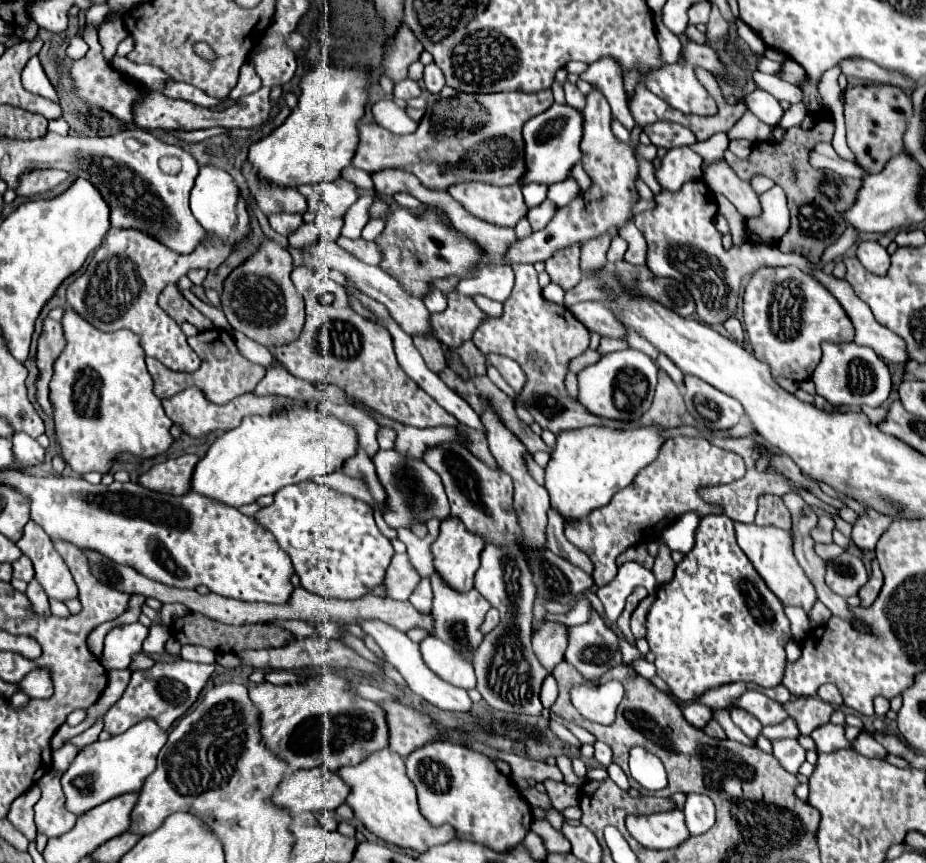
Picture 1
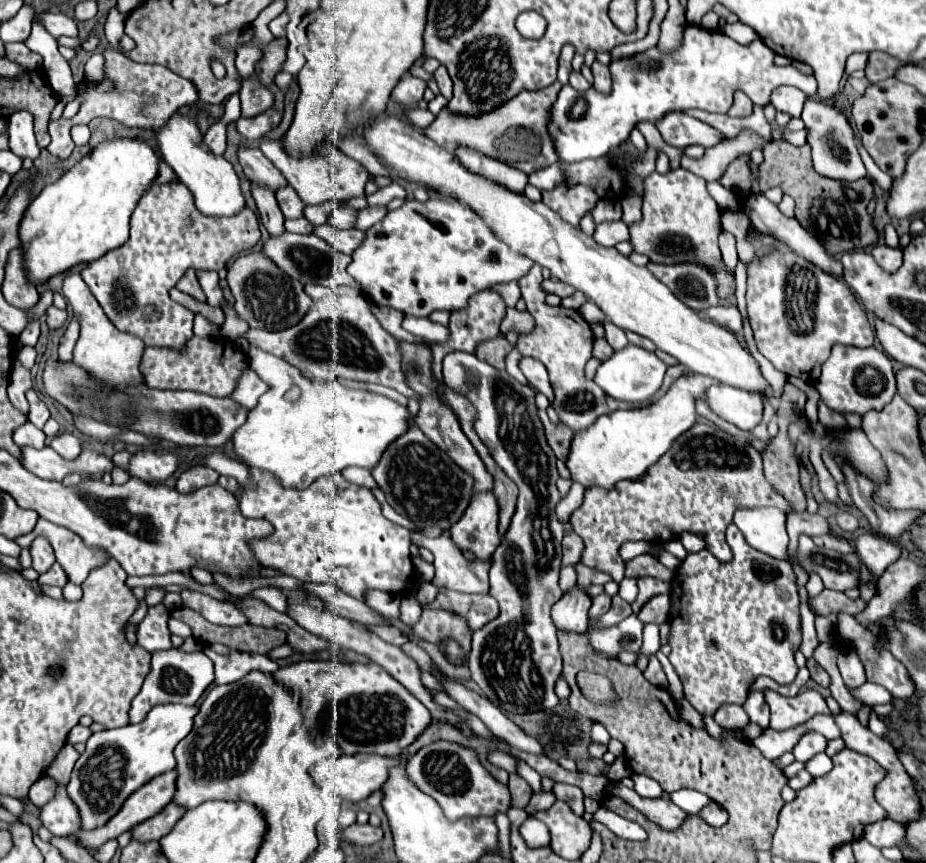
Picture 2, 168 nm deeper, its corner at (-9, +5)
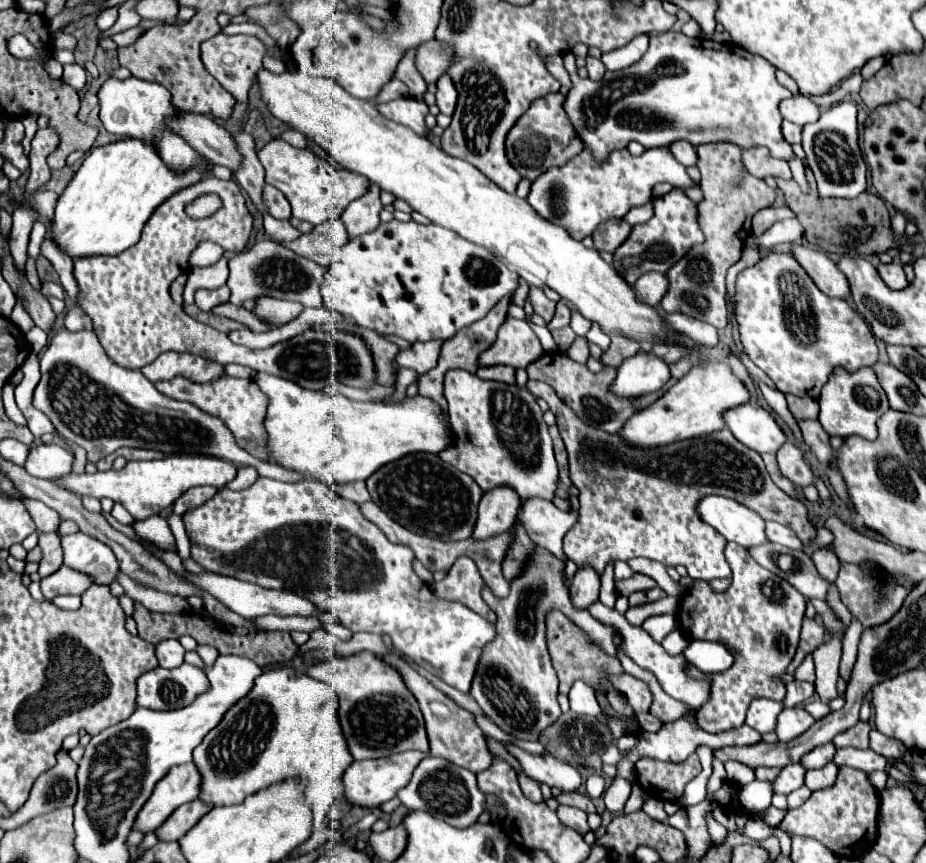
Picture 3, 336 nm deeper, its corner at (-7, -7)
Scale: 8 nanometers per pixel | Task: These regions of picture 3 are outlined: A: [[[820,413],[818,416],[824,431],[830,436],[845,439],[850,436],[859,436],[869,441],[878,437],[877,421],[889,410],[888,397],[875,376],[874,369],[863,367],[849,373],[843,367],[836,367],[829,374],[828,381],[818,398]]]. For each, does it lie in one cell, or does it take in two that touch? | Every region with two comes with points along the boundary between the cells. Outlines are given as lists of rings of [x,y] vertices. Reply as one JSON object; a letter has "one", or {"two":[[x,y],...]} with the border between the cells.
{"A":"one"}

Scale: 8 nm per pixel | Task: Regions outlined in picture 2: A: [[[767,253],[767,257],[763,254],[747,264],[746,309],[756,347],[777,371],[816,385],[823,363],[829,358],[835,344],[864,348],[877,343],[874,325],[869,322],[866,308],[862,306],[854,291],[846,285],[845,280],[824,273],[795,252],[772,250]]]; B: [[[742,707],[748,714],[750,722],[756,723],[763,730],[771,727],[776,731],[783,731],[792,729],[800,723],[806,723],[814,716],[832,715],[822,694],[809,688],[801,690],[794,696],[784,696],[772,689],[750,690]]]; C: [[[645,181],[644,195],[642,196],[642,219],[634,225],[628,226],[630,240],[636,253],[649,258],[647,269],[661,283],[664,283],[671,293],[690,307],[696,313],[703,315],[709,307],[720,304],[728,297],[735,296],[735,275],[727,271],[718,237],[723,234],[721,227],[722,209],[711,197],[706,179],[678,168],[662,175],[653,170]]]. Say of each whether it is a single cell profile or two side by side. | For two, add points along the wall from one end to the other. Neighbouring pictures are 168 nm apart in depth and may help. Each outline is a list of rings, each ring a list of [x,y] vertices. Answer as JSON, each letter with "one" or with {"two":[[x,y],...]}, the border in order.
{"A":"one","B":{"two":[[763,690],[763,698],[769,707],[770,726]]},"C":{"two":[[650,262],[672,264],[692,261],[703,265],[715,279],[716,295],[720,301]]}}

